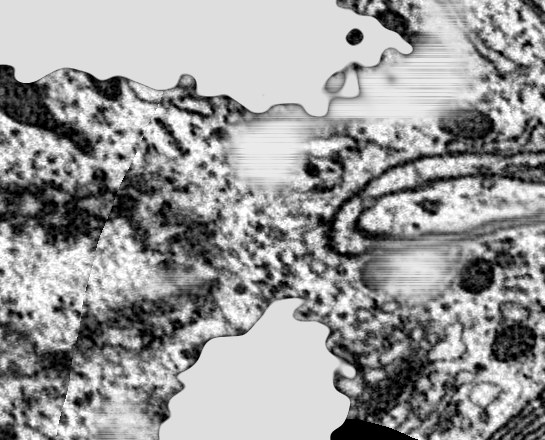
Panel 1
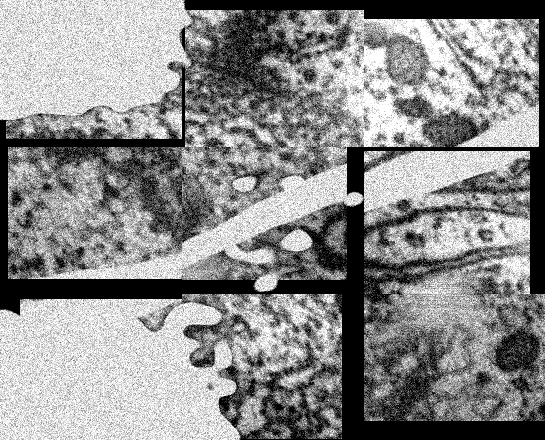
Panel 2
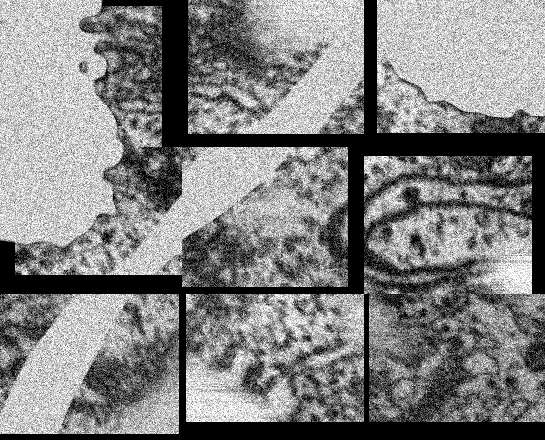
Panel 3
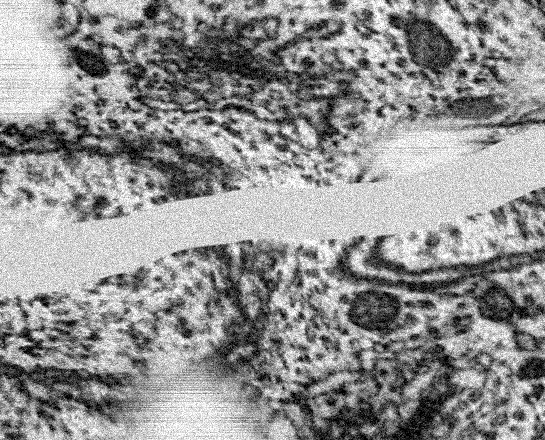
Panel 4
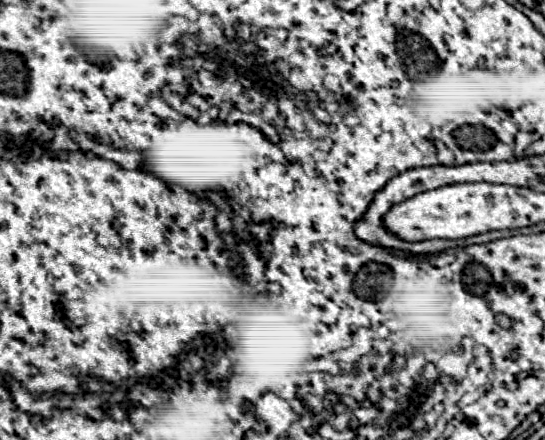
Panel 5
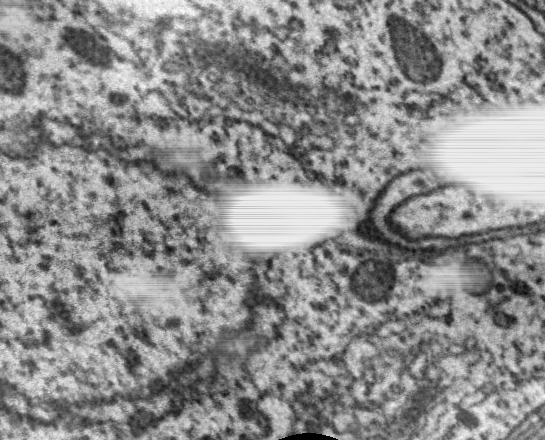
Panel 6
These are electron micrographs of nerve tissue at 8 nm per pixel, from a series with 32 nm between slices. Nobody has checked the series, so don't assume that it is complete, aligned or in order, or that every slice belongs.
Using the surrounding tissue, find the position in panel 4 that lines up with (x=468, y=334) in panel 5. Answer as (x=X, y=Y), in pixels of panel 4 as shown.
(x=487, y=352)

